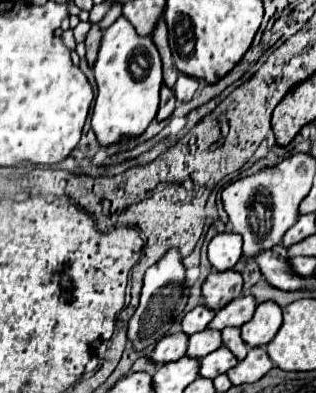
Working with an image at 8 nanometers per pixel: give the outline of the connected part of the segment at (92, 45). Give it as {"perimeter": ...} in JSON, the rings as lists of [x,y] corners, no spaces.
{"perimeter":[[[93,23],[91,29],[89,29],[89,33],[87,33],[87,37],[85,37],[85,45],[87,45],[87,61],[89,61],[89,65],[93,65],[95,59],[97,59],[99,41],[101,41],[101,29],[99,29],[97,23]]]}

